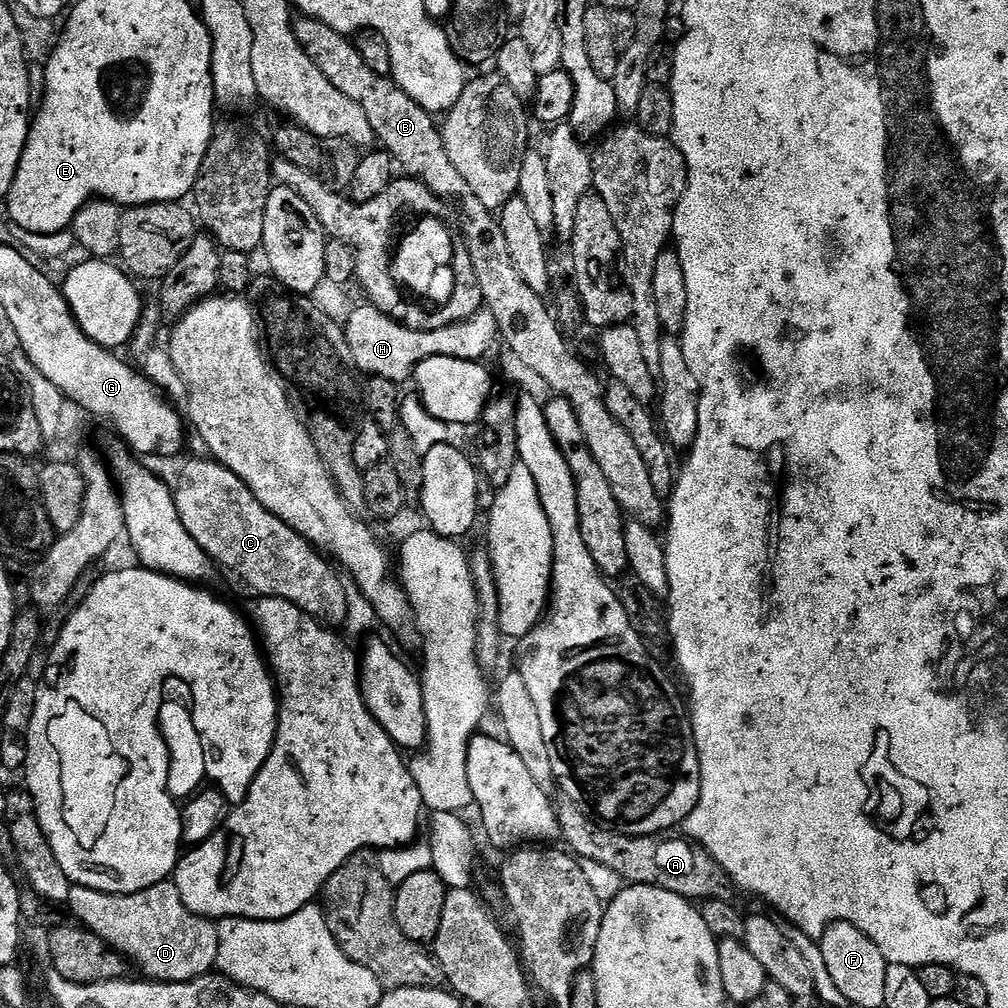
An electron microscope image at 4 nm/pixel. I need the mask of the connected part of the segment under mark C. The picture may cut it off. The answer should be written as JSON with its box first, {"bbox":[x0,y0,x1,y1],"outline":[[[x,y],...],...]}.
{"bbox":[174,458,347,625],"outline":[[[211,458],[190,460],[192,461],[180,472],[180,481],[174,484],[178,514],[182,518],[182,526],[190,530],[190,538],[194,538],[194,542],[198,542],[198,546],[202,546],[205,554],[211,556],[219,567],[221,564],[222,567],[229,568],[234,575],[241,576],[256,594],[286,598],[286,602],[294,602],[298,610],[325,625],[343,625],[347,618],[347,590],[345,581],[340,581],[341,573],[303,536],[299,536],[274,514],[270,514],[270,510],[266,510],[266,506],[262,506],[262,502],[254,498],[246,482],[242,482],[242,478],[234,475],[225,464],[219,464]]]}

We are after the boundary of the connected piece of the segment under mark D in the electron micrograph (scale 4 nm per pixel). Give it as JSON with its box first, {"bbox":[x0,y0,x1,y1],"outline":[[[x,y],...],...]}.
{"bbox":[66,879,219,982],"outline":[[[171,879],[161,884],[150,886],[134,894],[115,896],[102,890],[77,888],[70,890],[70,898],[66,905],[77,916],[83,927],[88,928],[98,938],[102,938],[115,952],[119,952],[125,960],[140,967],[139,975],[150,980],[170,982],[190,982],[199,976],[207,976],[216,967],[219,946],[219,930],[213,921],[204,916],[186,910],[186,902],[182,902],[182,894],[178,894],[175,883]]]}

